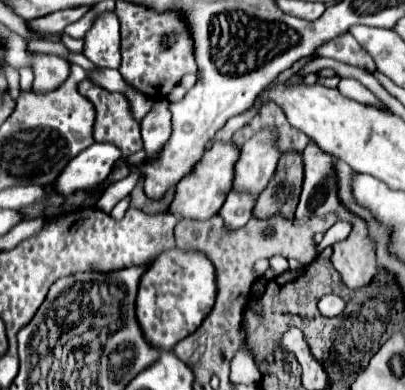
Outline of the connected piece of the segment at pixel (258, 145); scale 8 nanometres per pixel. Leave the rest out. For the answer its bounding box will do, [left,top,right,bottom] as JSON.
[231,128,279,196]

